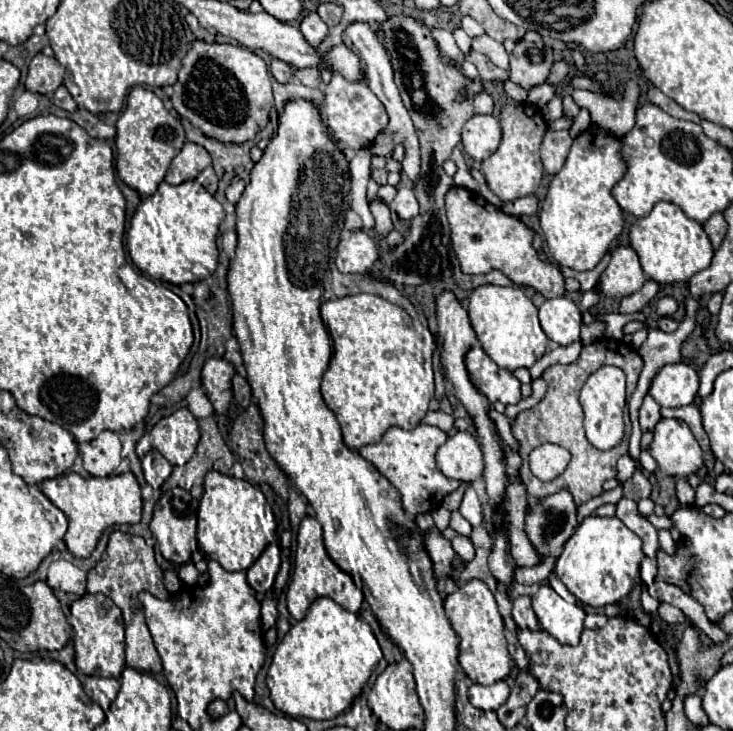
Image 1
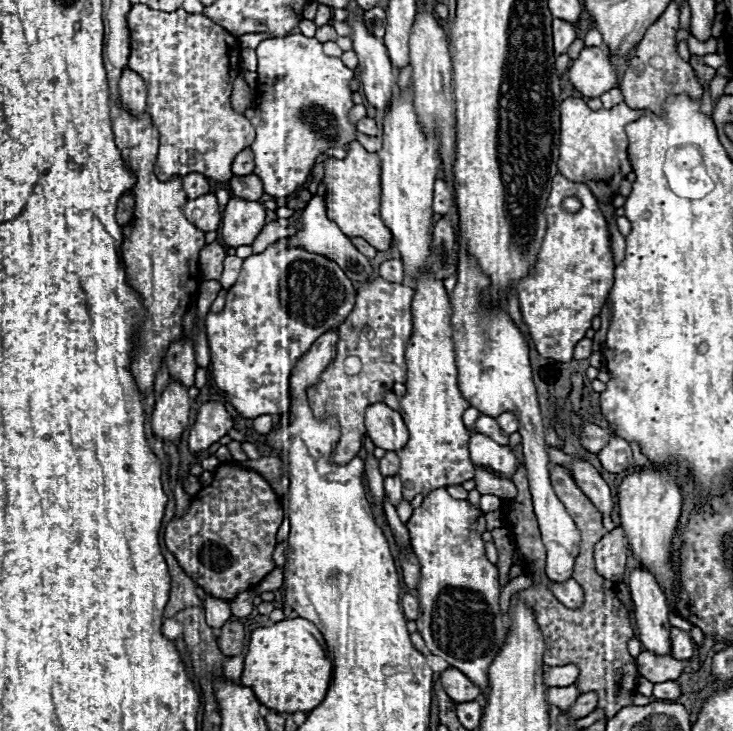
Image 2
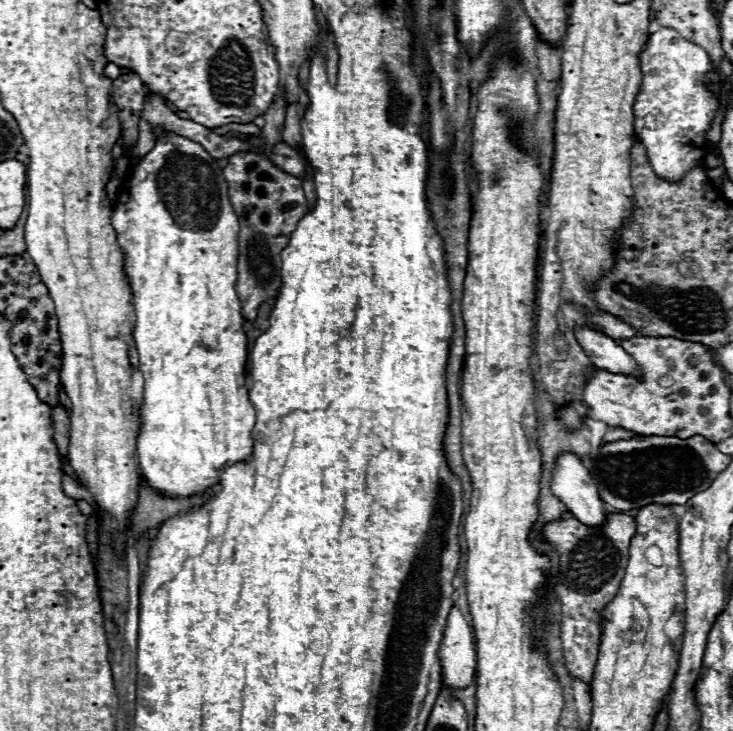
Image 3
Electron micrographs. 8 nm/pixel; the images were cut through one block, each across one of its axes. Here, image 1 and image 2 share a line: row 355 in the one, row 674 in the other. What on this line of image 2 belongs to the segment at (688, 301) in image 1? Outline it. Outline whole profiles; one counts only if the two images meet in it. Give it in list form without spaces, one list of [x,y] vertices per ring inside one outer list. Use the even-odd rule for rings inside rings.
[[[646,650],[636,658],[636,664],[642,678],[658,684],[666,680],[676,680],[684,670],[686,660],[674,660],[672,656],[656,656]]]

